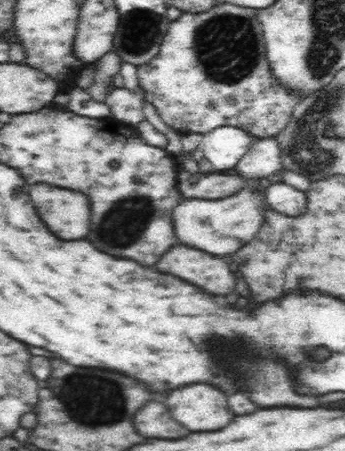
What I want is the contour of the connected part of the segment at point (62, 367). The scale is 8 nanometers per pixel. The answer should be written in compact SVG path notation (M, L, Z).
M52 359L52 375L48 387L54 389L54 395L62 399L70 417L86 425L110 425L118 421L132 421L136 411L152 399L152 393L144 383L138 383L132 377L126 377L116 371L102 371L94 367L72 367L62 359Z

